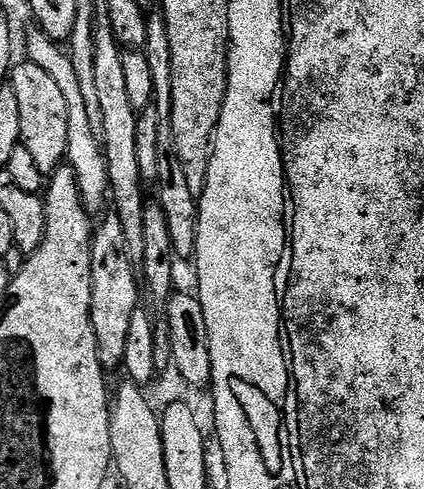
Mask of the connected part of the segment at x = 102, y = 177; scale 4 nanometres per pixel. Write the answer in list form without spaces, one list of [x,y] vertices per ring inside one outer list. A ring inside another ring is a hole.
[[[33,30],[29,36],[27,60],[28,63],[37,64],[43,70],[47,70],[47,74],[51,74],[51,78],[55,78],[55,82],[63,90],[63,98],[67,102],[67,167],[75,174],[75,182],[79,186],[79,194],[83,198],[85,209],[91,214],[97,214],[110,199],[107,162],[94,117],[91,115],[91,100],[87,95],[86,85],[85,88],[81,85],[81,76],[77,73],[72,58],[61,48],[64,47],[58,41],[52,40],[46,32]]]

